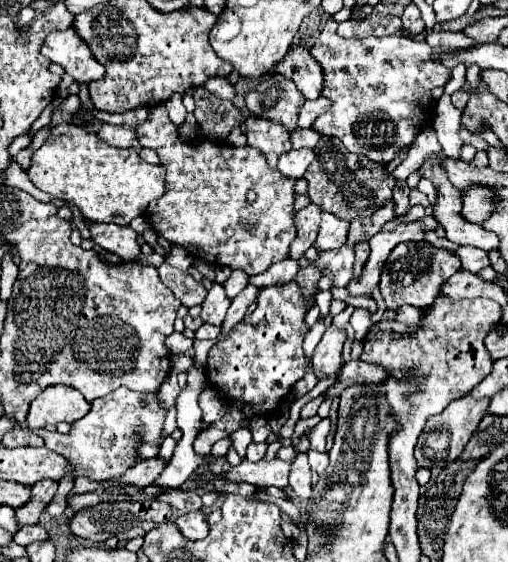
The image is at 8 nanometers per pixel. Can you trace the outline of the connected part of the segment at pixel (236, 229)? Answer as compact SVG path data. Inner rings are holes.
M157 105L149 111L147 119L135 127L137 141L141 147L155 149L161 165L167 171L165 191L161 199L153 201L147 207L147 219L153 231L167 241L179 243L193 257L211 265L225 265L229 269L241 269L249 277L267 271L273 263L289 257L289 245L295 239L297 231L293 225L295 209L295 181L281 175L277 169L271 169L265 161L265 155L253 147L233 147L215 139L195 139L181 141L177 127L169 121L165 105ZM253 189L257 193L257 201L253 205L245 203L247 191Z

